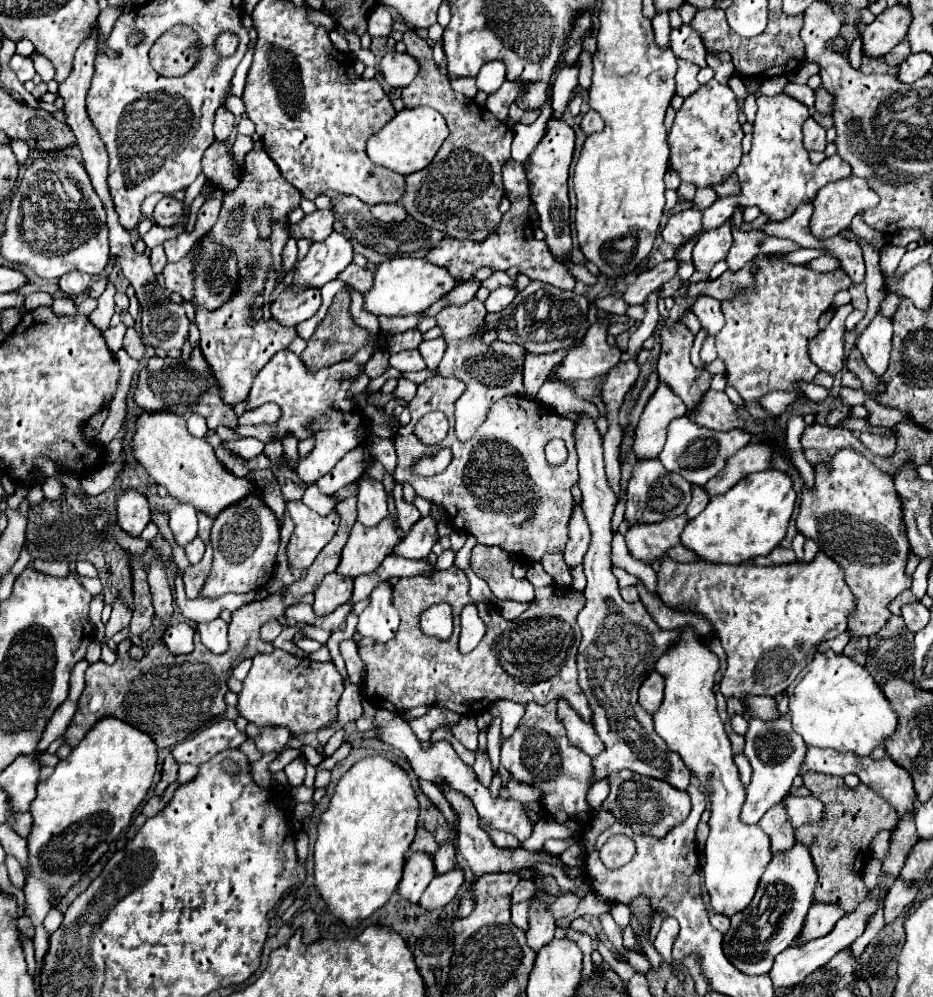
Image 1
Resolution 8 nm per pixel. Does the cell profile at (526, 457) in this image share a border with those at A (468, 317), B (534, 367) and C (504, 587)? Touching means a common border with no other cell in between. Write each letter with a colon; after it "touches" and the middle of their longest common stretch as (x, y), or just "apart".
A: touches (483, 421)
B: touches (530, 397)
C: touches (499, 547)

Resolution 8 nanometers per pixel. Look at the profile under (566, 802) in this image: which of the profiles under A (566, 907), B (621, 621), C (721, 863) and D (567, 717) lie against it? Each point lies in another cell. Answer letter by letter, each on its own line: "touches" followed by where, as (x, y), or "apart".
A: apart
B: touches (593, 770)
C: apart
D: touches (567, 735)

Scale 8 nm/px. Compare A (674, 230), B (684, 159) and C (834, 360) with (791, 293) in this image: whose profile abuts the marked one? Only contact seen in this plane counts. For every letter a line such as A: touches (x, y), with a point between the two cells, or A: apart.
A: apart
B: apart
C: touches (810, 355)

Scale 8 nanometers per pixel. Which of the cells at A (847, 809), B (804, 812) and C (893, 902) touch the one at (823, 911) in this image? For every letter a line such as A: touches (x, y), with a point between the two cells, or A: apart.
A: touches (831, 903)
B: apart
C: apart

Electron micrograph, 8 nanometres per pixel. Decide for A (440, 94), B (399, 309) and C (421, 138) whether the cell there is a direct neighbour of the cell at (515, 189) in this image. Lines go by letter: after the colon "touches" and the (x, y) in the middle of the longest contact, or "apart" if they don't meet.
A: touches (473, 239)
B: touches (442, 266)
C: apart

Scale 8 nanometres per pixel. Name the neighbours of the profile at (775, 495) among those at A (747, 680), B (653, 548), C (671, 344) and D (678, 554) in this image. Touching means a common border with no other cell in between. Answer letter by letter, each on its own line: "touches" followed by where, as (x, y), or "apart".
A: touches (725, 563)
B: touches (682, 530)
C: apart
D: touches (692, 550)

